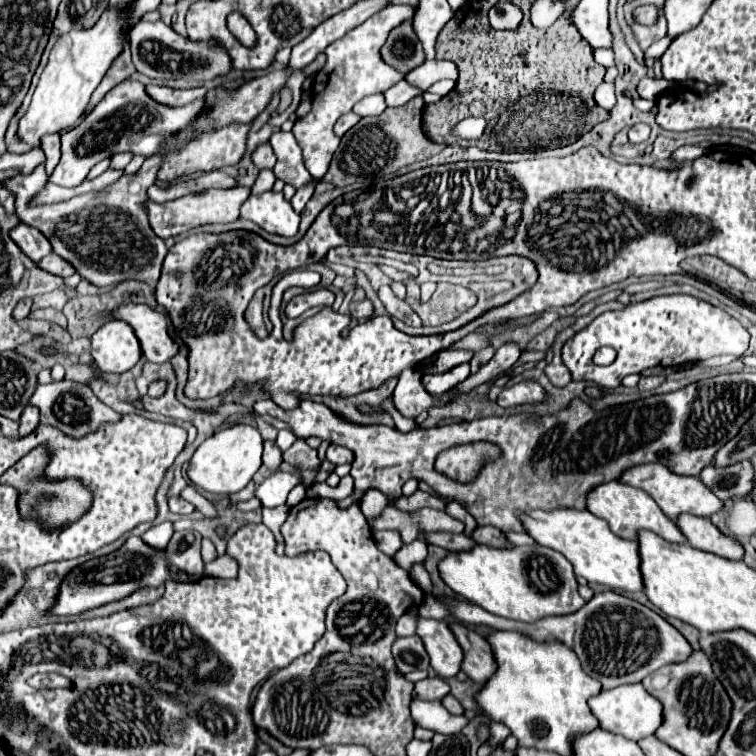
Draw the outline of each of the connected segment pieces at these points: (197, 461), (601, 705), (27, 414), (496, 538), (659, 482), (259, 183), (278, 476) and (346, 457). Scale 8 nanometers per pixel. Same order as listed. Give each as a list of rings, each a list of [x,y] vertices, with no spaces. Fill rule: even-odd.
[[[234,424],[230,428],[218,430],[214,436],[206,438],[194,452],[190,464],[188,464],[188,478],[192,484],[204,488],[206,492],[214,494],[234,494],[242,490],[256,470],[262,466],[262,436],[260,432],[250,424]]]
[[[628,684],[612,690],[602,690],[598,696],[590,698],[588,704],[592,714],[600,720],[600,728],[614,734],[622,734],[624,738],[636,742],[654,736],[654,732],[660,728],[660,722],[664,722],[664,714],[662,714],[664,708],[660,706],[660,700],[652,698],[652,694],[648,694],[642,684]]]
[[[28,404],[20,416],[20,436],[32,434],[34,428],[38,426],[38,422],[40,422],[40,410],[36,410],[36,406]]]
[[[492,526],[476,528],[476,532],[474,532],[472,538],[476,542],[486,544],[486,546],[492,546],[492,548],[514,548],[514,544],[498,528],[492,528]]]
[[[644,464],[644,466],[634,466],[634,470],[628,470],[620,482],[630,484],[634,488],[644,490],[646,494],[650,494],[654,498],[654,502],[662,508],[662,512],[674,520],[676,516],[680,516],[682,512],[688,514],[696,514],[696,516],[712,516],[720,510],[724,510],[724,502],[720,498],[716,498],[716,494],[712,494],[712,490],[708,490],[708,486],[704,486],[700,482],[698,476],[676,476],[672,474],[668,468],[664,468],[662,464]]]
[[[268,168],[260,170],[260,176],[252,186],[252,194],[260,194],[260,192],[266,192],[266,190],[272,190],[274,182],[276,182],[276,176],[274,176],[272,170],[268,170]]]
[[[274,472],[256,488],[256,498],[260,498],[262,506],[268,506],[268,508],[286,504],[286,496],[292,490],[292,486],[296,484],[300,484],[298,474]]]
[[[330,444],[328,446],[328,452],[326,452],[326,458],[332,462],[332,464],[346,464],[346,462],[352,462],[354,454],[344,448],[344,446],[336,446],[336,444]]]

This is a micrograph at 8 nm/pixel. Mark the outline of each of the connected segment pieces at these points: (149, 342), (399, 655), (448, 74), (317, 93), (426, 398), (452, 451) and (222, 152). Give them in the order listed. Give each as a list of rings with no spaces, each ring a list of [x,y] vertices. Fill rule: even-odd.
[[[126,304],[114,312],[116,318],[128,322],[142,344],[142,354],[148,362],[170,362],[180,350],[180,346],[168,334],[166,316],[144,304]]]
[[[418,636],[398,638],[392,646],[392,654],[396,660],[396,668],[402,674],[428,668],[428,654],[426,654],[426,648]]]
[[[426,60],[422,66],[406,74],[406,80],[422,92],[426,92],[434,82],[442,78],[450,78],[450,80],[458,78],[458,68],[452,60]]]
[[[390,4],[388,8],[376,12],[374,16],[368,18],[360,26],[352,28],[346,36],[332,42],[324,50],[328,56],[328,62],[314,78],[312,108],[304,118],[298,118],[294,124],[294,136],[304,152],[304,164],[316,180],[320,180],[326,174],[332,154],[336,152],[336,148],[340,144],[340,138],[332,130],[336,120],[342,114],[350,112],[360,98],[364,98],[368,94],[376,94],[376,92],[386,92],[396,82],[404,80],[404,74],[400,74],[392,66],[386,66],[386,62],[380,58],[380,48],[384,46],[388,32],[412,16],[414,16],[412,6]],[[318,78],[324,78],[324,80],[318,80]]]
[[[404,370],[404,374],[400,374],[400,380],[394,392],[394,408],[402,416],[416,418],[420,412],[428,410],[430,406],[446,404],[448,400],[450,400],[450,394],[440,396],[440,400],[430,396],[422,386],[422,374],[418,370]]]
[[[472,442],[452,446],[436,458],[436,470],[444,476],[468,484],[472,482],[484,464],[490,464],[500,458],[500,448],[490,442]]]
[[[230,124],[230,126],[224,126],[224,128],[214,130],[210,134],[202,134],[200,138],[194,138],[192,142],[188,142],[188,146],[184,150],[168,154],[164,166],[158,172],[158,178],[164,180],[164,182],[168,182],[168,180],[172,180],[176,176],[182,176],[182,174],[208,172],[208,170],[222,168],[226,164],[238,164],[238,160],[244,154],[244,148],[246,148],[248,128],[250,128],[250,124],[242,124],[242,126],[240,124]]]

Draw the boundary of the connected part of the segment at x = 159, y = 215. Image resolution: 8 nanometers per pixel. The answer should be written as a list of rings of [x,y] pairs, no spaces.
[[[234,186],[234,188],[210,188],[198,194],[188,194],[164,204],[156,204],[152,200],[144,202],[144,210],[148,214],[150,226],[154,230],[156,236],[160,236],[162,240],[166,238],[174,238],[176,234],[188,232],[200,224],[208,224],[208,222],[232,222],[240,216],[240,206],[242,202],[250,196],[250,188],[248,186]]]

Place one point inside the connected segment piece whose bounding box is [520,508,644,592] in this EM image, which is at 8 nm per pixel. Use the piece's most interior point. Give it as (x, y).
(601, 557)

